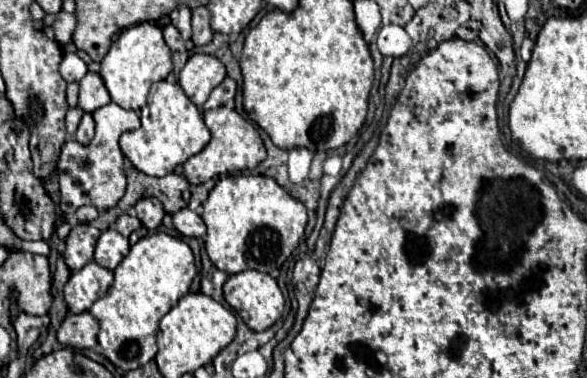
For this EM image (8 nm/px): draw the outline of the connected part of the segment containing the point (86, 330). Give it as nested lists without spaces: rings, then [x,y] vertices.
[[[89,312],[67,314],[61,328],[57,330],[57,340],[63,346],[75,348],[93,348],[97,344],[99,324]]]

